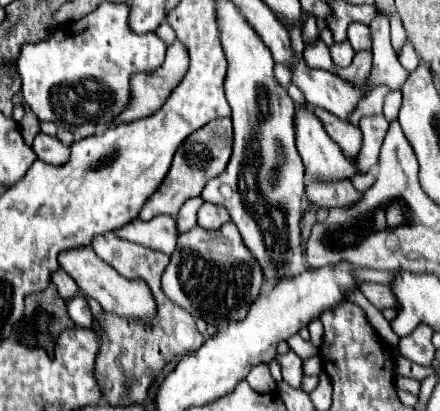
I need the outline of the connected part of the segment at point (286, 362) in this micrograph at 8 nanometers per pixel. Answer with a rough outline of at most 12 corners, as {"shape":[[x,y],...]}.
{"shape":[[296,352],[276,356],[292,388],[302,386],[302,358]]}

